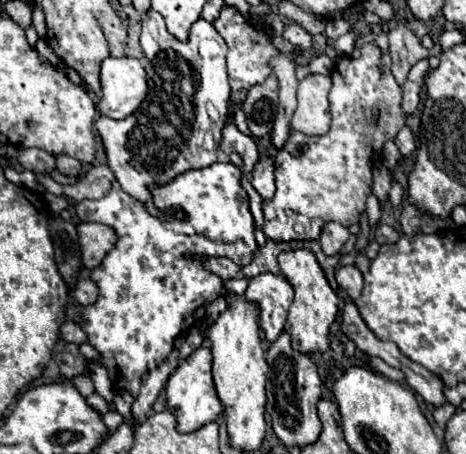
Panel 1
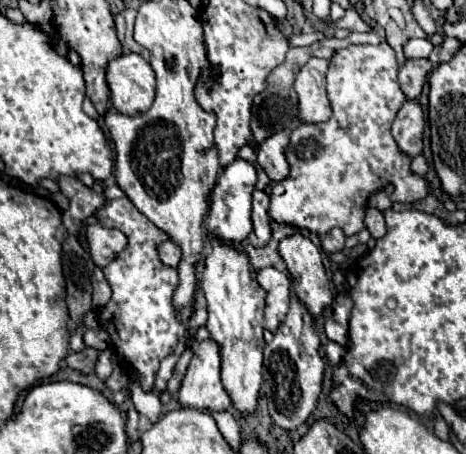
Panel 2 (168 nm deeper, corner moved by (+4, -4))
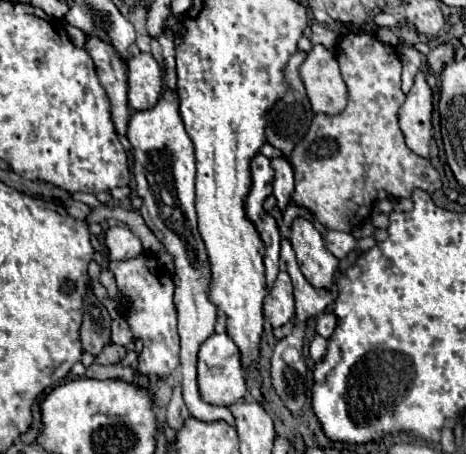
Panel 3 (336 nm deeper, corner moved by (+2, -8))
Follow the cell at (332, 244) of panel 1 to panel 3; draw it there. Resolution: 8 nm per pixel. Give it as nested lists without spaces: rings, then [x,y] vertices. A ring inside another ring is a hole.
[[[327,232],[327,236],[325,236],[325,246],[339,260],[345,258],[349,252],[353,252],[355,242],[357,240],[351,234],[347,234],[347,232]]]

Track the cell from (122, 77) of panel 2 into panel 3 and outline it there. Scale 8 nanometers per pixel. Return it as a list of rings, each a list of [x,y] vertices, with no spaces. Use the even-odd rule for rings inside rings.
[[[141,52],[127,62],[129,68],[129,108],[147,110],[157,104],[163,92],[163,72],[151,54]]]

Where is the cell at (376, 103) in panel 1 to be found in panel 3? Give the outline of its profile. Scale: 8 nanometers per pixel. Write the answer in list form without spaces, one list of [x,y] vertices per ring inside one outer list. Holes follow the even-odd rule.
[[[345,32],[337,44],[337,60],[349,90],[347,108],[337,116],[317,114],[305,140],[301,140],[301,144],[293,150],[289,160],[295,170],[293,202],[297,206],[309,208],[317,216],[317,220],[329,230],[353,232],[359,226],[359,214],[361,222],[369,218],[373,200],[377,200],[379,190],[385,190],[393,198],[411,198],[411,192],[415,188],[423,188],[433,194],[441,188],[441,178],[429,160],[417,156],[413,150],[407,148],[403,132],[399,128],[397,112],[405,102],[405,94],[401,92],[403,66],[395,48],[379,42],[375,36],[365,32]]]

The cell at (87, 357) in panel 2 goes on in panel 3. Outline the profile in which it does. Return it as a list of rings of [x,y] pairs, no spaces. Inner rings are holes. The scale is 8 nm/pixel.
[[[109,344],[103,348],[103,352],[97,356],[97,362],[99,364],[115,364],[119,360],[123,360],[127,354],[127,348],[125,346],[119,346],[119,344]]]

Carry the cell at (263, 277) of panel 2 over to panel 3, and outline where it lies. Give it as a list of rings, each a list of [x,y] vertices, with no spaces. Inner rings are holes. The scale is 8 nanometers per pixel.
[[[279,272],[273,288],[265,298],[265,318],[271,322],[273,328],[287,324],[295,314],[295,298],[293,298],[293,284],[287,272]]]

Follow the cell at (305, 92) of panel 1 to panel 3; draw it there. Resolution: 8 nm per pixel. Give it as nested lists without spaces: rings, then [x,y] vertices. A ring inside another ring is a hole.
[[[315,44],[299,72],[313,112],[329,116],[343,112],[347,104],[347,86],[341,78],[335,50]]]

